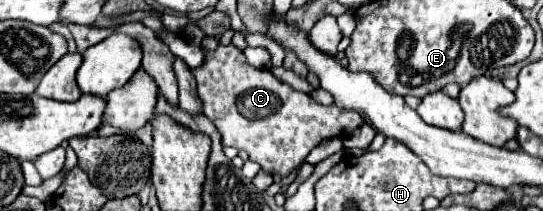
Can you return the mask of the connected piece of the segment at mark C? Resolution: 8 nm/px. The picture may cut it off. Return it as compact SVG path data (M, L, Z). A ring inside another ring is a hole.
M218 43L214 51L204 47L202 51L204 63L192 69L198 81L202 113L216 125L224 145L246 151L268 175L278 173L288 177L322 139L344 139L364 125L364 119L356 111L318 105L306 93L294 91L290 85L278 81L270 71L248 65L244 53L234 45Z

